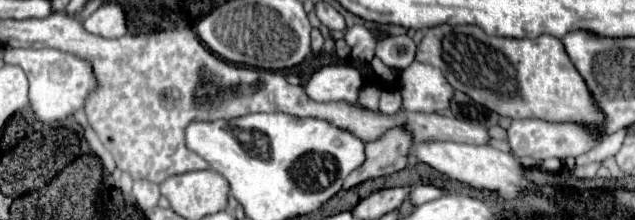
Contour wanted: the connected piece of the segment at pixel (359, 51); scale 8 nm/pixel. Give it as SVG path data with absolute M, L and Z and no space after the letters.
M363 25L351 27L345 33L345 41L353 49L353 57L355 59L359 59L359 61L371 61L373 59L377 39L375 39L375 35L367 27L363 27Z

